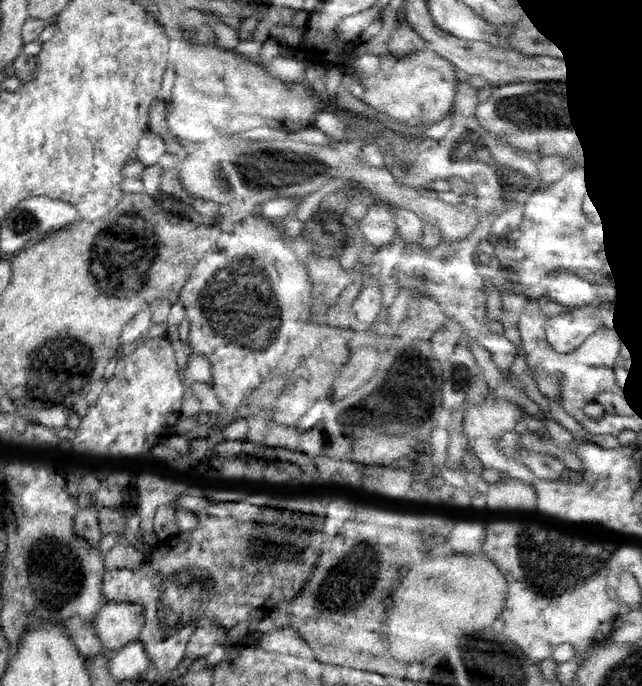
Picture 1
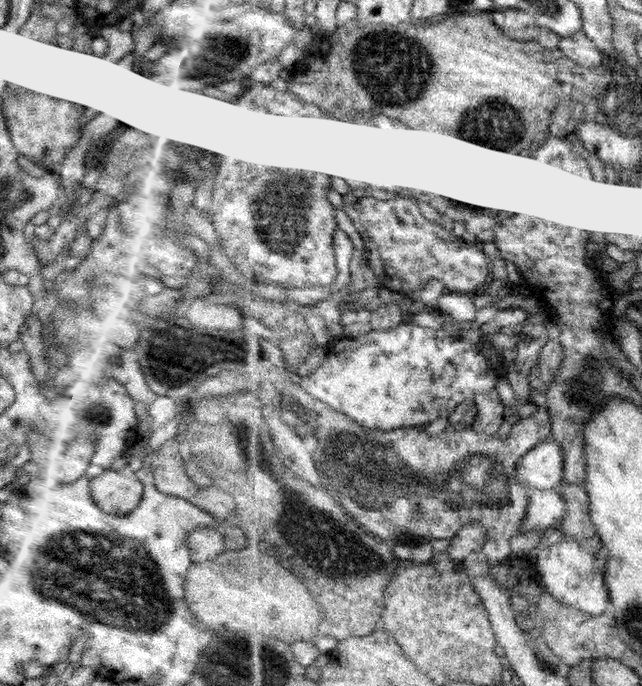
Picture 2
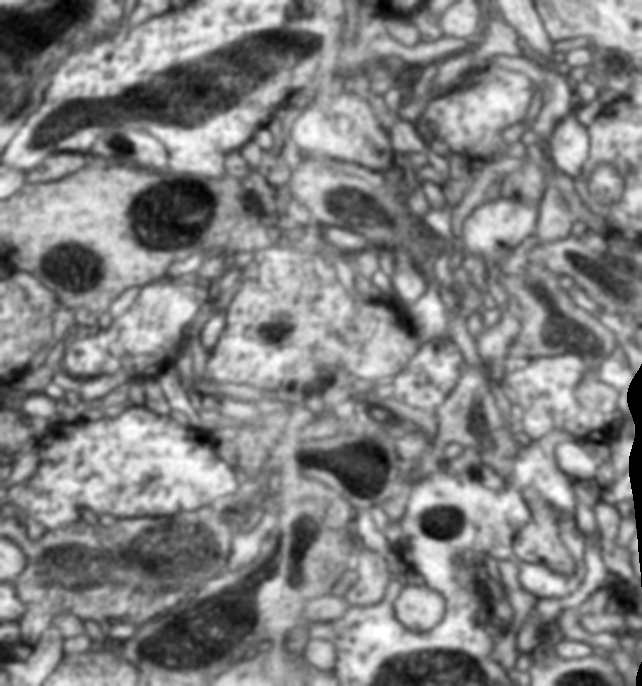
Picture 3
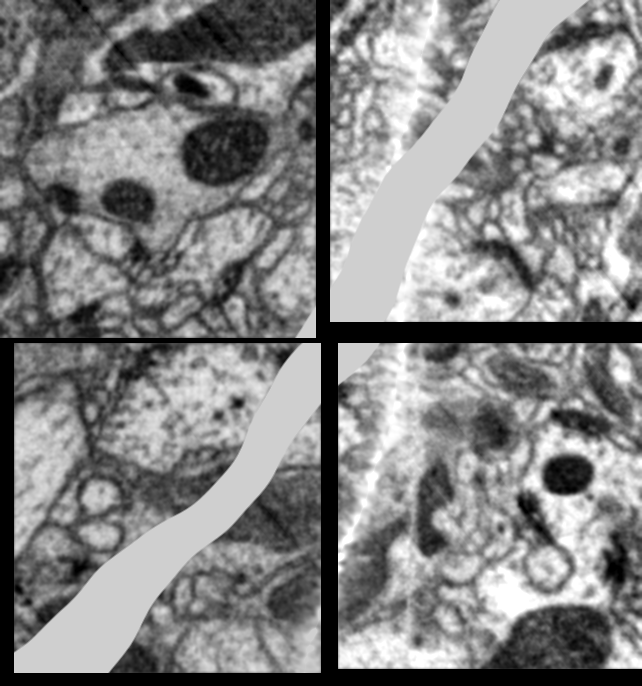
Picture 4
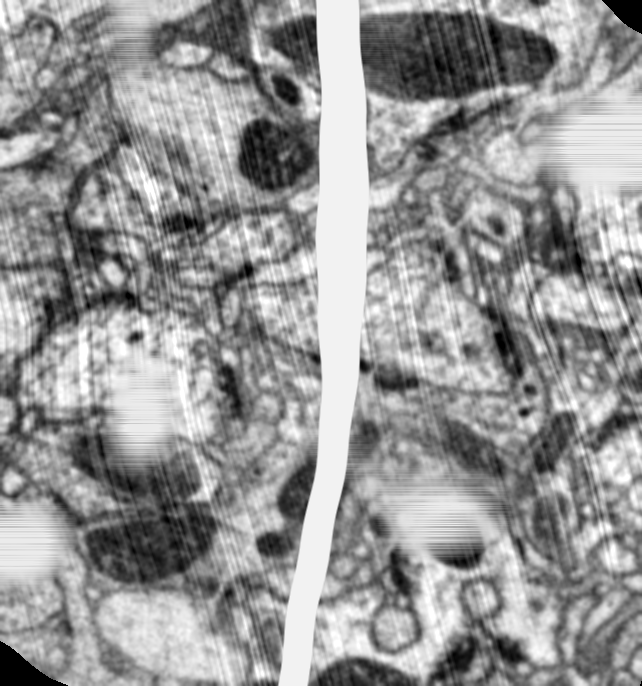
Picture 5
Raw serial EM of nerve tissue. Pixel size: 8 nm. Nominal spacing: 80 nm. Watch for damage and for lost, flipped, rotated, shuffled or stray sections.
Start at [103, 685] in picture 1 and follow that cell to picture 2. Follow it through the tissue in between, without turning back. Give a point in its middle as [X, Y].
[577, 524]

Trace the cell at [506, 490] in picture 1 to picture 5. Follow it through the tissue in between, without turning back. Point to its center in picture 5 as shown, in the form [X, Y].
[396, 628]

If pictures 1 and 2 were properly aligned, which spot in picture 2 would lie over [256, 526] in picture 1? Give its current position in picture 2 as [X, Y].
[387, 458]

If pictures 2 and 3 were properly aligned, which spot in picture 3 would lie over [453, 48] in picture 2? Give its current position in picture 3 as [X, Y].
[119, 191]

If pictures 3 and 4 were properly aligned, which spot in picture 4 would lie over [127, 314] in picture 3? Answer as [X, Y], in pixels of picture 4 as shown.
[188, 245]

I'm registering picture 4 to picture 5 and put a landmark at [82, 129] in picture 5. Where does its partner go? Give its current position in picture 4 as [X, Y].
[22, 221]

